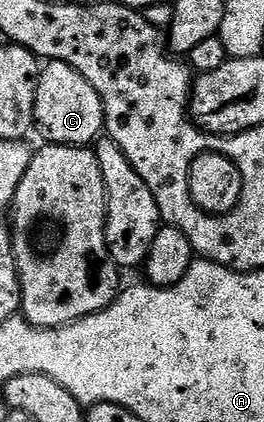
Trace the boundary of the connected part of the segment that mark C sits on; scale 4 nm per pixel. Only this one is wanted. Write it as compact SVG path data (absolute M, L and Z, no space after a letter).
M45 61L40 71L38 88L34 96L34 130L53 146L91 147L105 133L104 105L90 88L90 80L82 76L70 64Z

